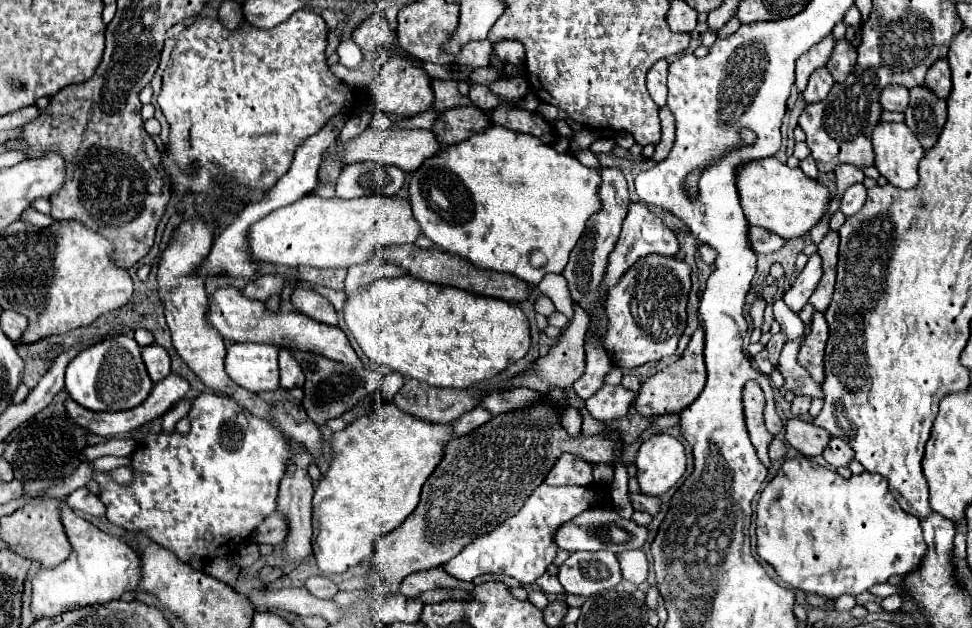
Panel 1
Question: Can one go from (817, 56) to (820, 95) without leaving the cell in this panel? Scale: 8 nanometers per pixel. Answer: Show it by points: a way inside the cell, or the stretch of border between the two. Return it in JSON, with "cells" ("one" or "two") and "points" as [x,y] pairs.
{"cells":"two","points":[[802,94],[807,87],[810,75],[826,66]]}

